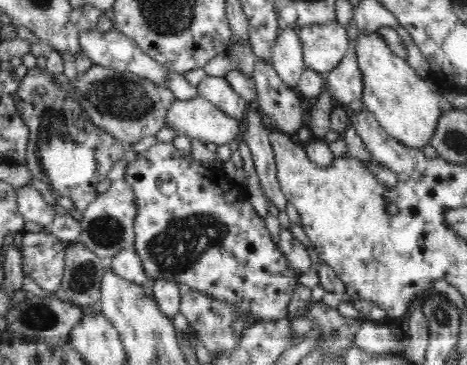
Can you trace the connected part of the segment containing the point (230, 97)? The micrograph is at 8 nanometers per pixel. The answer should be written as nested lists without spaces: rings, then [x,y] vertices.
[[[207,75],[197,87],[198,94],[220,111],[240,121],[244,119],[248,102],[236,93],[225,77]]]

